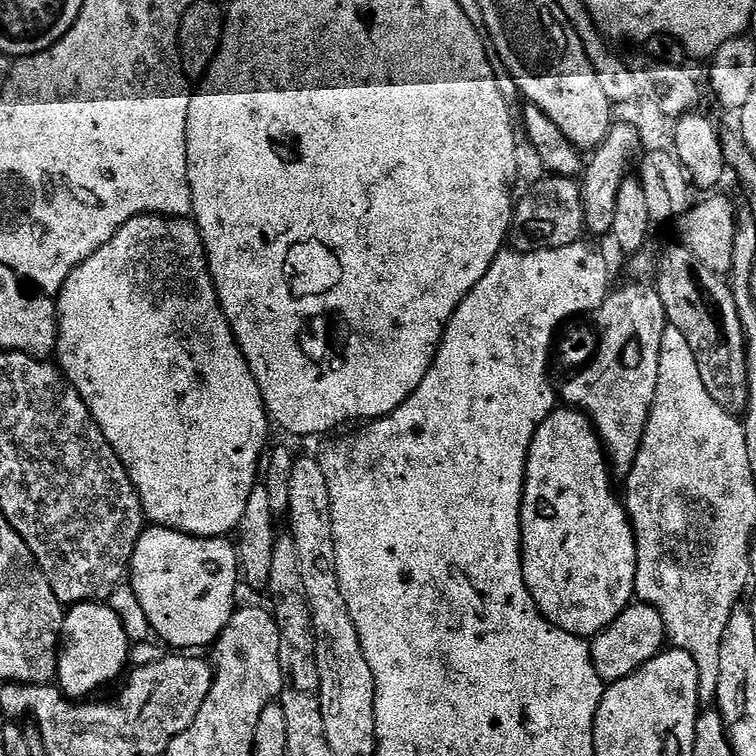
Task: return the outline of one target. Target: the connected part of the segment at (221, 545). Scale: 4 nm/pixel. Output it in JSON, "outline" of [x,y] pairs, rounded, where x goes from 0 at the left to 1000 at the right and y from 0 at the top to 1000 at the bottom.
{"outline":[[[210,696],[192,697],[189,706],[177,722],[172,747],[172,771],[188,799],[197,828],[233,860],[259,860],[284,853],[286,845],[304,823],[307,811],[315,803],[312,771],[320,767],[313,721],[302,712],[279,709],[253,709],[245,704],[231,704],[228,698]]]}

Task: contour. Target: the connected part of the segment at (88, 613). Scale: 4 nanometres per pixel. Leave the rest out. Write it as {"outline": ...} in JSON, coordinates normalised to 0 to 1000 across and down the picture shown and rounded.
{"outline":[[[138,796],[97,799],[85,811],[79,835],[79,856],[74,869],[73,898],[91,926],[110,927],[120,915],[142,907],[147,899],[165,893],[172,848],[157,812]]]}

